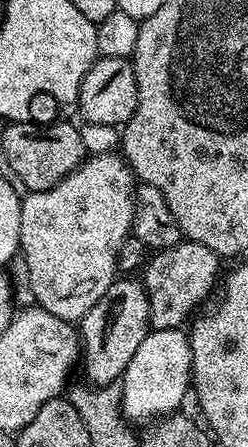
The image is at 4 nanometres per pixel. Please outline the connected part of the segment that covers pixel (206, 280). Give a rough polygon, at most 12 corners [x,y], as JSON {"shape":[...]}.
{"shape":[[182,240],[143,270],[150,327],[182,329],[222,259]]}

